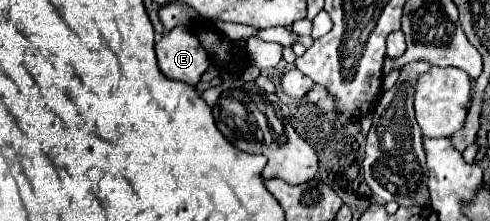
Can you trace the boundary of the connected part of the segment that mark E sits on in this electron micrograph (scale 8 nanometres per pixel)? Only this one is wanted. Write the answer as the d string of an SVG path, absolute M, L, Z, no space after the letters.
M176 26L164 34L164 38L156 42L156 56L160 70L168 78L192 86L196 86L210 66L210 56L186 26Z

